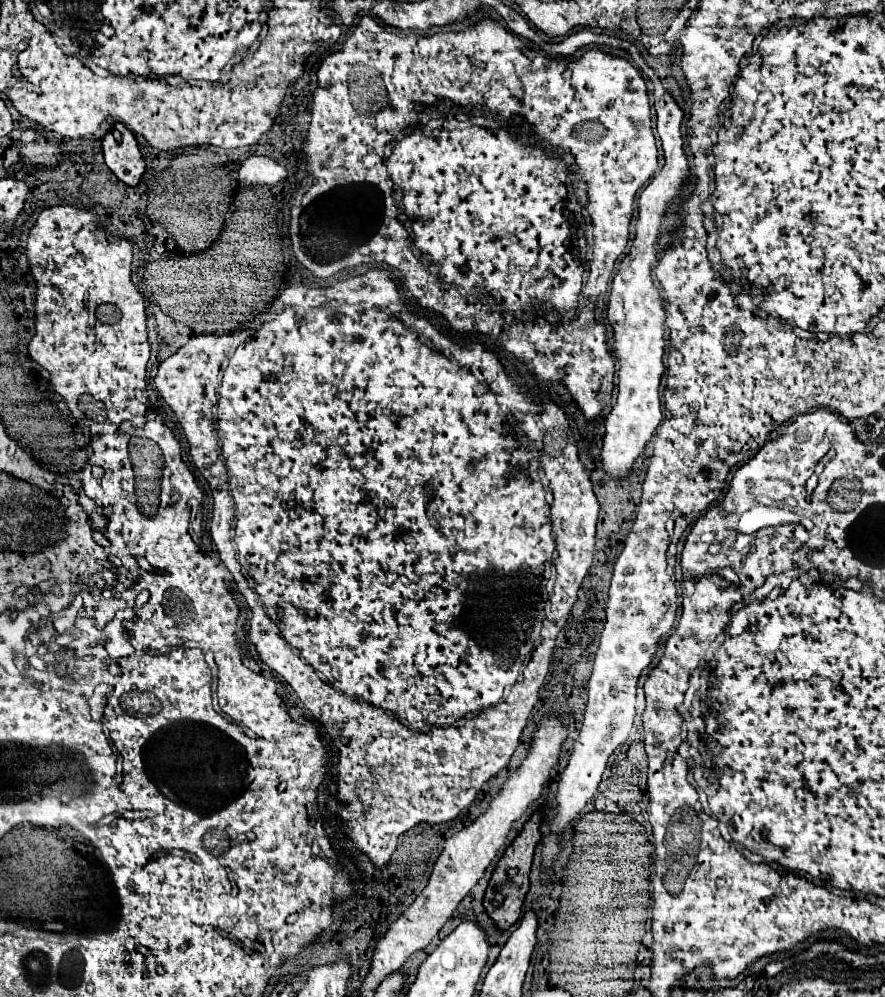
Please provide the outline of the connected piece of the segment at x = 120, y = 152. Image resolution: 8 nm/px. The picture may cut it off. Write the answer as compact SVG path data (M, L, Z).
M116 124L116 130L122 134L122 144L118 144L110 134L104 136L102 140L102 150L104 150L104 160L106 166L128 186L138 186L142 180L142 174L146 170L144 158L140 154L138 142L134 134L124 126Z

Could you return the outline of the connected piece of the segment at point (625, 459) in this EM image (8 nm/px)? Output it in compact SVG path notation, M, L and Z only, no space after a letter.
M580 30L570 34L564 42L560 44L550 44L540 40L542 50L546 50L550 56L572 56L576 50L584 46L610 46L610 48L620 48L626 50L636 66L652 80L654 84L654 100L660 100L663 96L662 106L656 109L657 132L664 148L664 158L666 164L650 180L650 184L644 188L640 194L640 216L638 216L638 226L636 226L636 238L622 260L622 268L618 270L614 282L612 282L612 294L608 302L608 320L614 328L614 346L616 346L616 356L620 362L620 372L618 372L618 398L610 414L606 416L606 436L604 436L604 448L602 448L602 464L604 472L612 476L624 476L630 472L634 466L634 460L642 454L646 442L652 438L654 430L662 422L662 408L660 408L660 378L664 374L664 304L658 288L654 286L654 280L650 278L652 264L656 260L656 250L654 244L658 240L658 228L664 216L664 210L672 202L672 198L680 192L682 184L688 178L688 160L682 150L682 118L684 112L678 108L674 98L664 90L660 78L654 74L654 70L644 62L642 54L638 52L634 42L622 40L618 36L606 36L606 34L594 34L592 30Z

